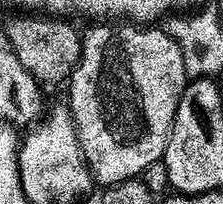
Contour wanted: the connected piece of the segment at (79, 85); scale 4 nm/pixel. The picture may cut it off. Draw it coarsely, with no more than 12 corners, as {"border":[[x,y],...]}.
{"border":[[104,20],[66,83],[107,188],[163,159],[190,79],[164,29]]}

